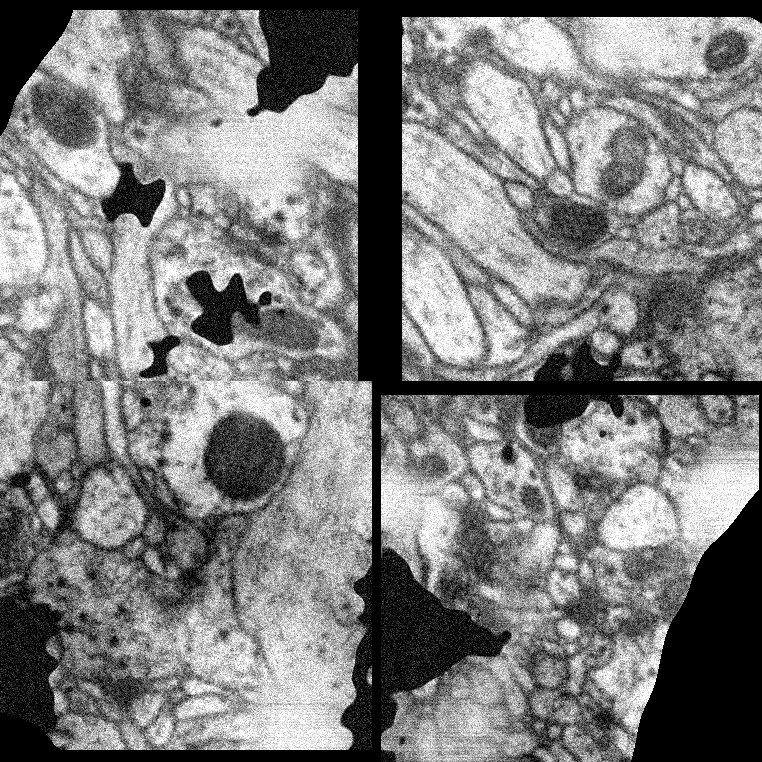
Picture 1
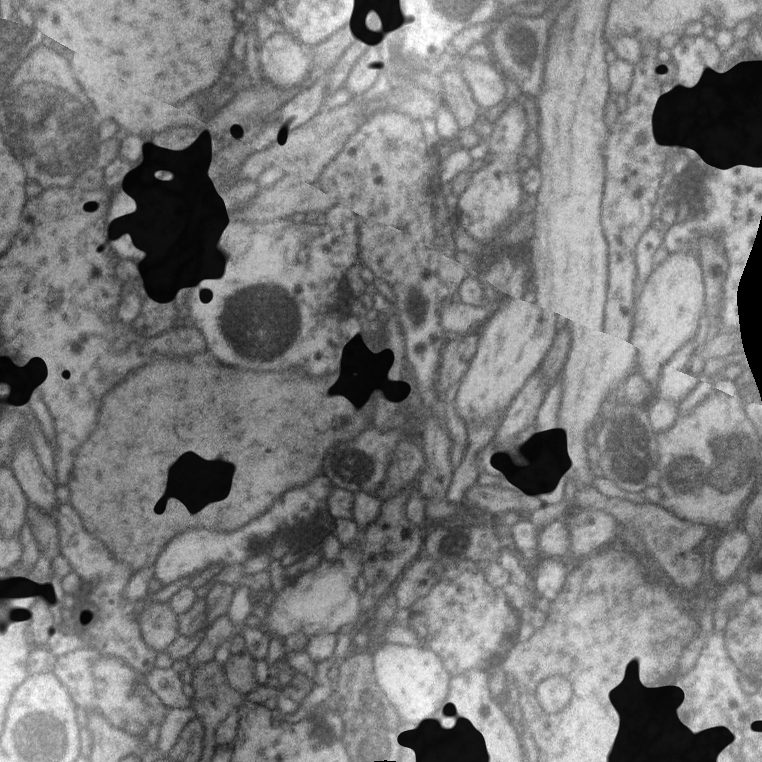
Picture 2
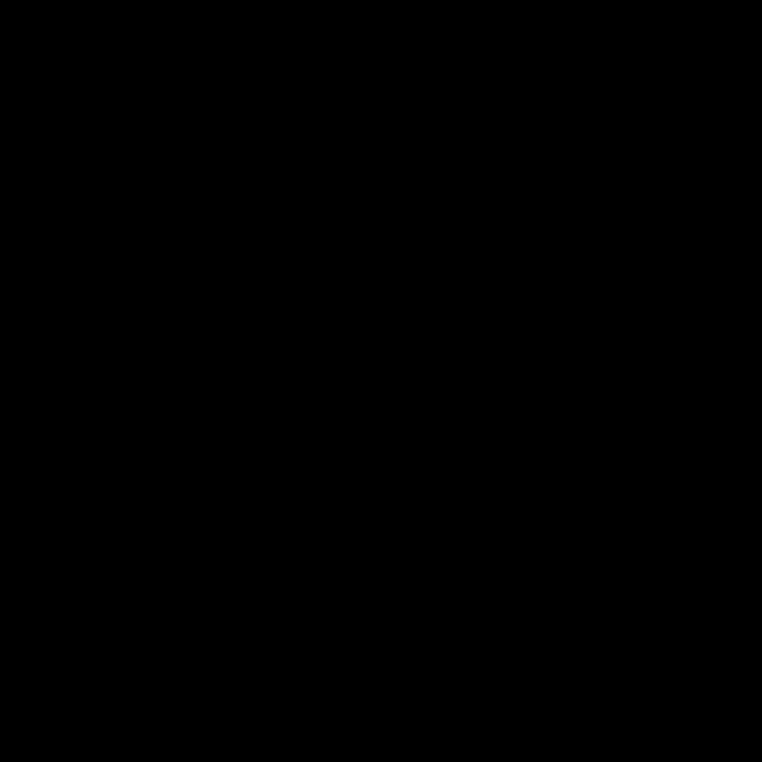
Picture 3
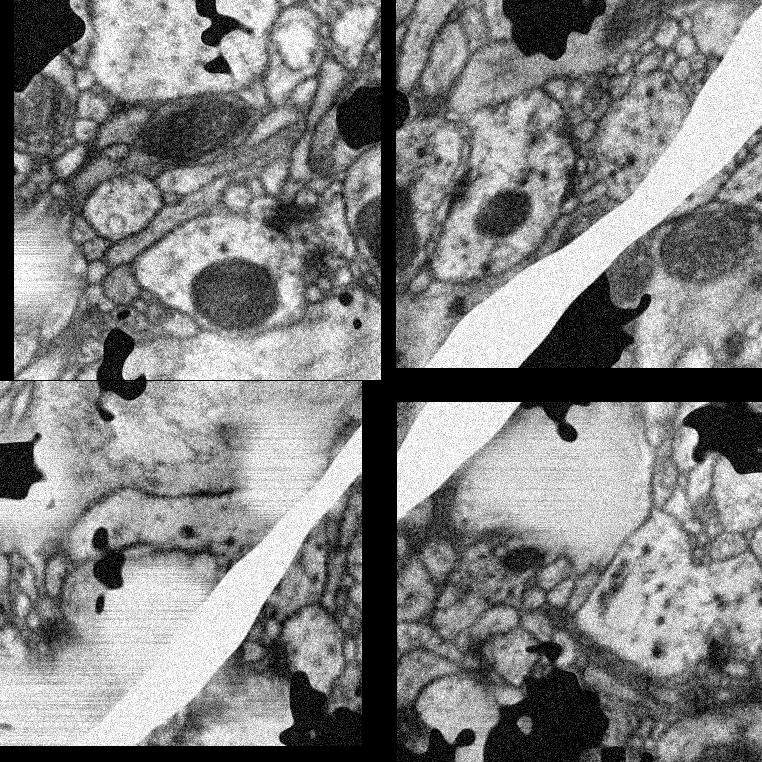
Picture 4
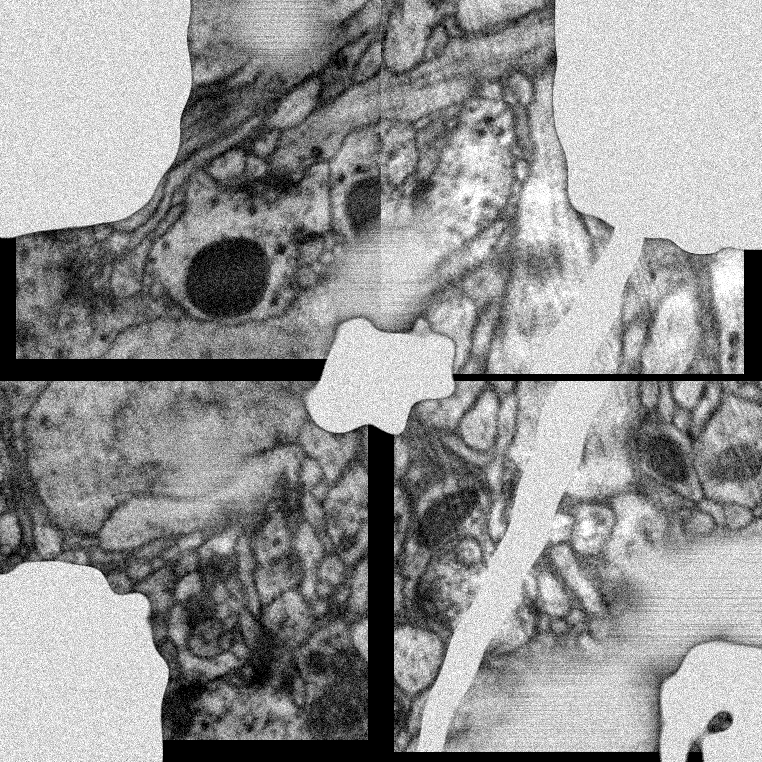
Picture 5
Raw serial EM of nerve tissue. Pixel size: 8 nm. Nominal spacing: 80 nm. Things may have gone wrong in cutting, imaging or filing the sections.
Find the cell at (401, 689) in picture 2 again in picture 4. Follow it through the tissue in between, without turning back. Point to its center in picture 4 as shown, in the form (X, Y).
(455, 708)

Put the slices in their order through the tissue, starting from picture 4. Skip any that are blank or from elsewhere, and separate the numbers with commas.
4, 5, 1, 2

